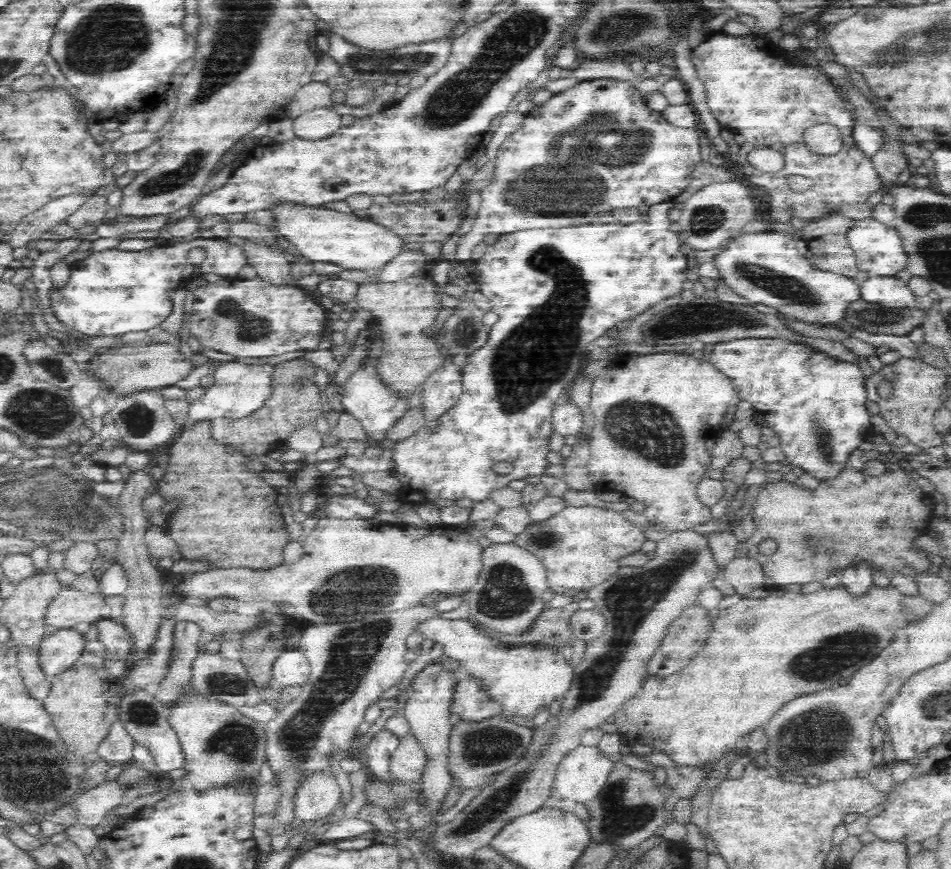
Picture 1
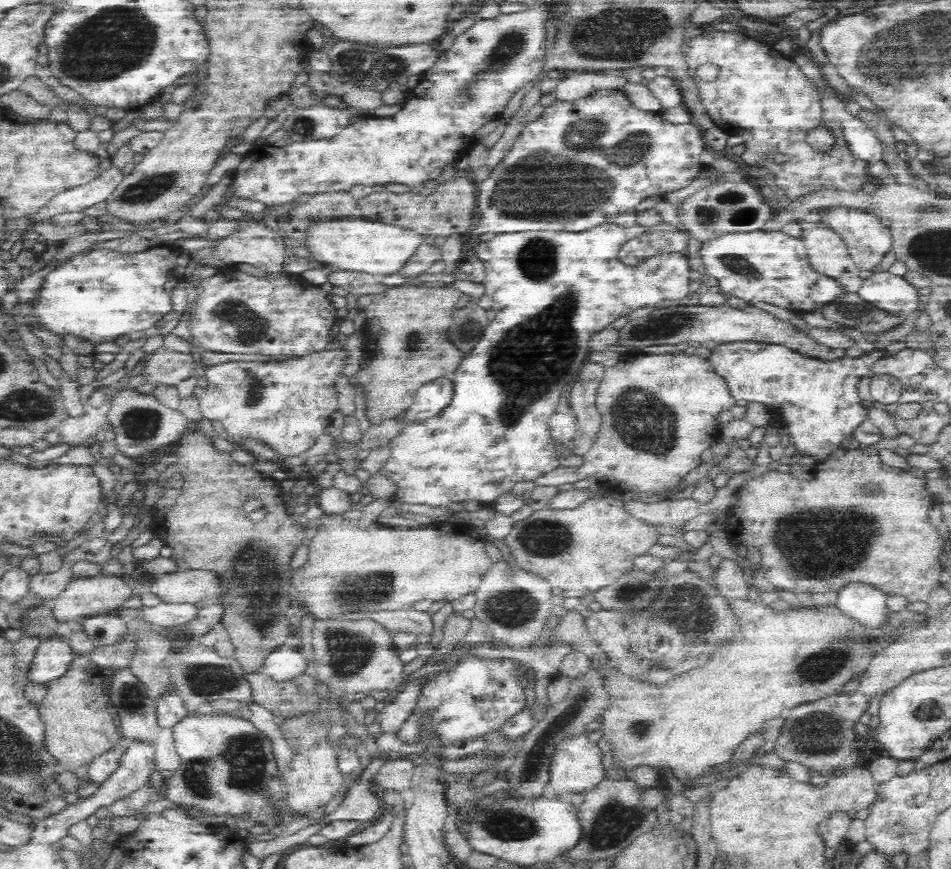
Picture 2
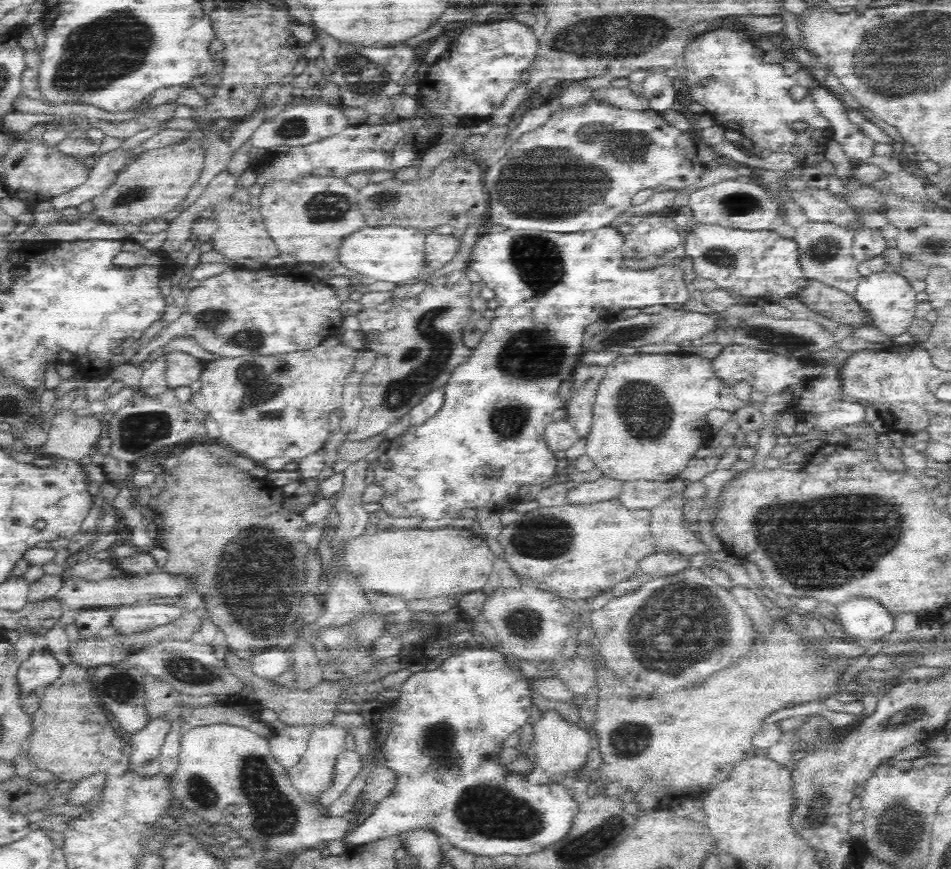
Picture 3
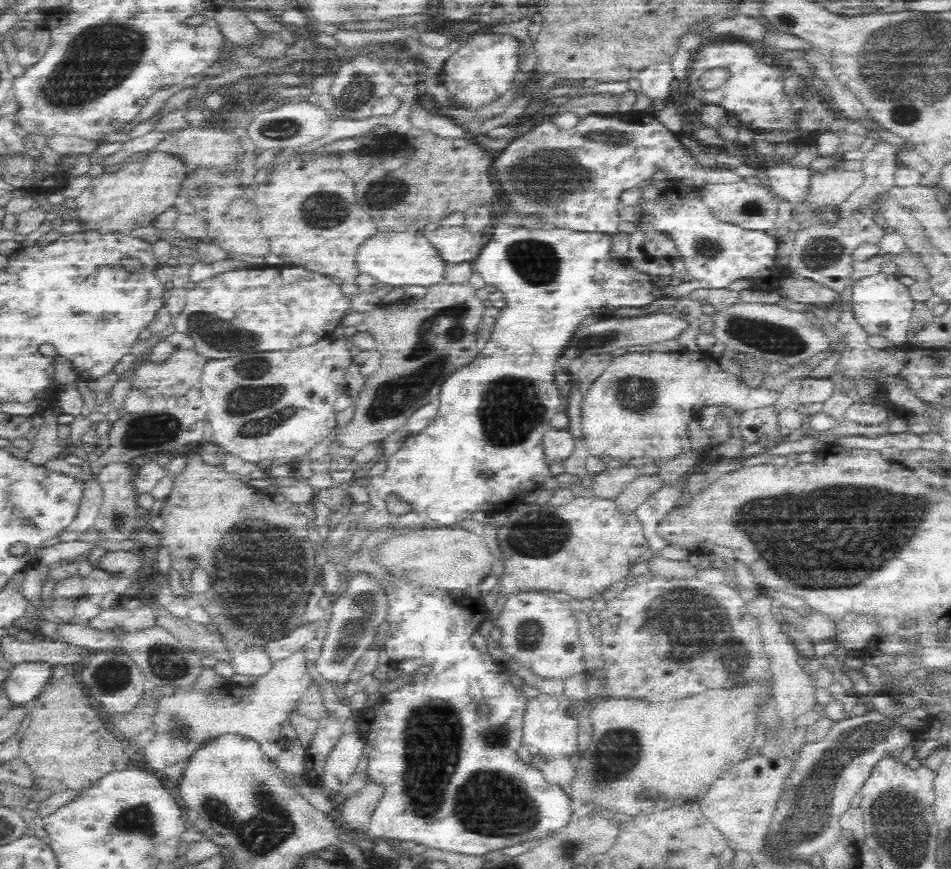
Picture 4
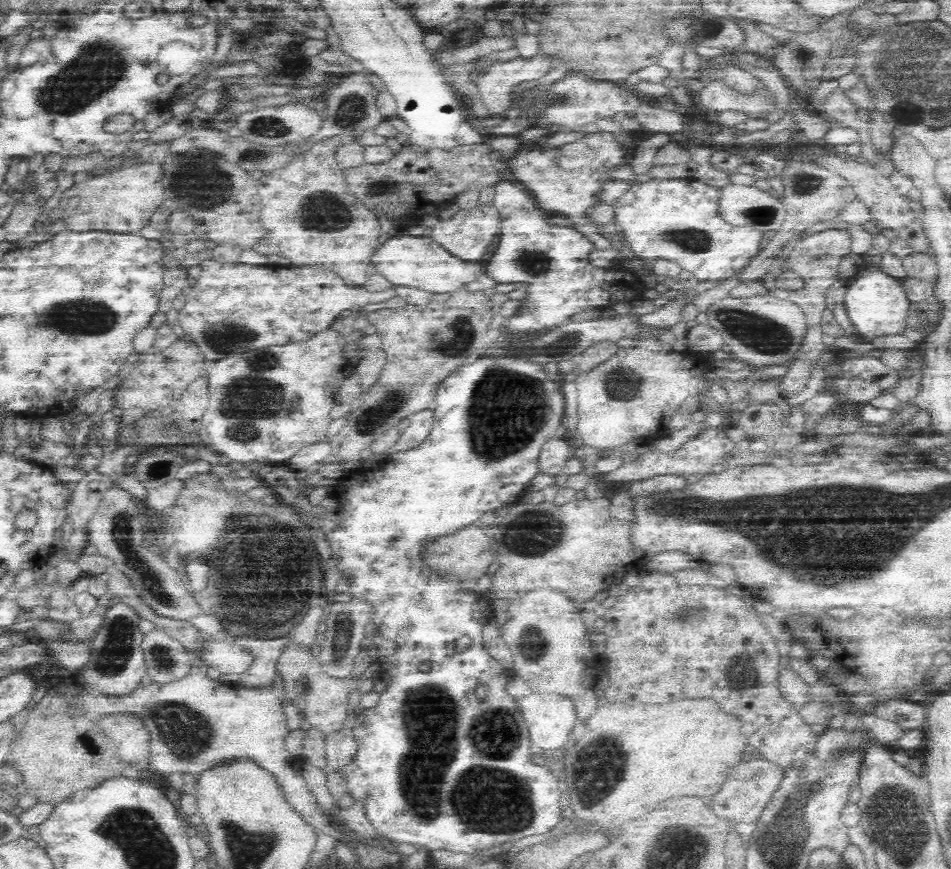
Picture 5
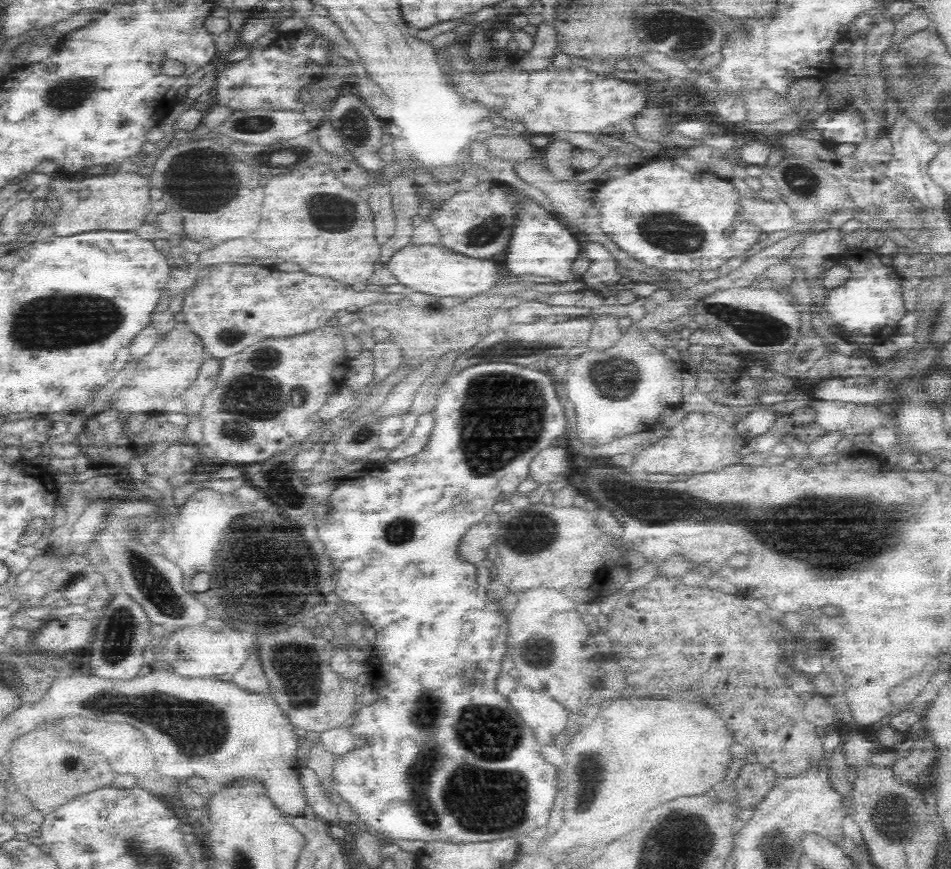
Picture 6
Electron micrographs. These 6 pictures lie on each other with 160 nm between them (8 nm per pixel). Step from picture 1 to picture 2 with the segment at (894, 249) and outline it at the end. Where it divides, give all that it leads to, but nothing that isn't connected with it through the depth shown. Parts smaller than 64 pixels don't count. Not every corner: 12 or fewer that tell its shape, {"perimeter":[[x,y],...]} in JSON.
{"perimeter":[[848,208],[820,209],[854,265],[874,270],[892,250],[889,227]]}

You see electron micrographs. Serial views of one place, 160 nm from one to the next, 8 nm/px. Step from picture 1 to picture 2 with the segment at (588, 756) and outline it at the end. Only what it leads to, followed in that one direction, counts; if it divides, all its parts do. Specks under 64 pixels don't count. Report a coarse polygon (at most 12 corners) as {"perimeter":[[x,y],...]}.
{"perimeter":[[589,733],[554,747],[543,795],[588,792],[602,780]]}

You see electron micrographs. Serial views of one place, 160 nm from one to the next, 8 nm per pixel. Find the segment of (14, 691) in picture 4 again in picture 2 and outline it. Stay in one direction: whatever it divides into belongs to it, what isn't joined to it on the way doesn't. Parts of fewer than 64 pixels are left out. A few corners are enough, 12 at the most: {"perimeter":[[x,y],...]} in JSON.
{"perimeter":[[69,639],[38,645],[28,684],[47,685],[66,674],[74,654]]}

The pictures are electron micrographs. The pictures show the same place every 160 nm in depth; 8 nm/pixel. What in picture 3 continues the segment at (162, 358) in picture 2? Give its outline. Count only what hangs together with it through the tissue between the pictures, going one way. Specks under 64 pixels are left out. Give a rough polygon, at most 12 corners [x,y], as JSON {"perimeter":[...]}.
{"perimeter":[[178,350],[166,352],[170,390],[190,386],[205,363]]}

